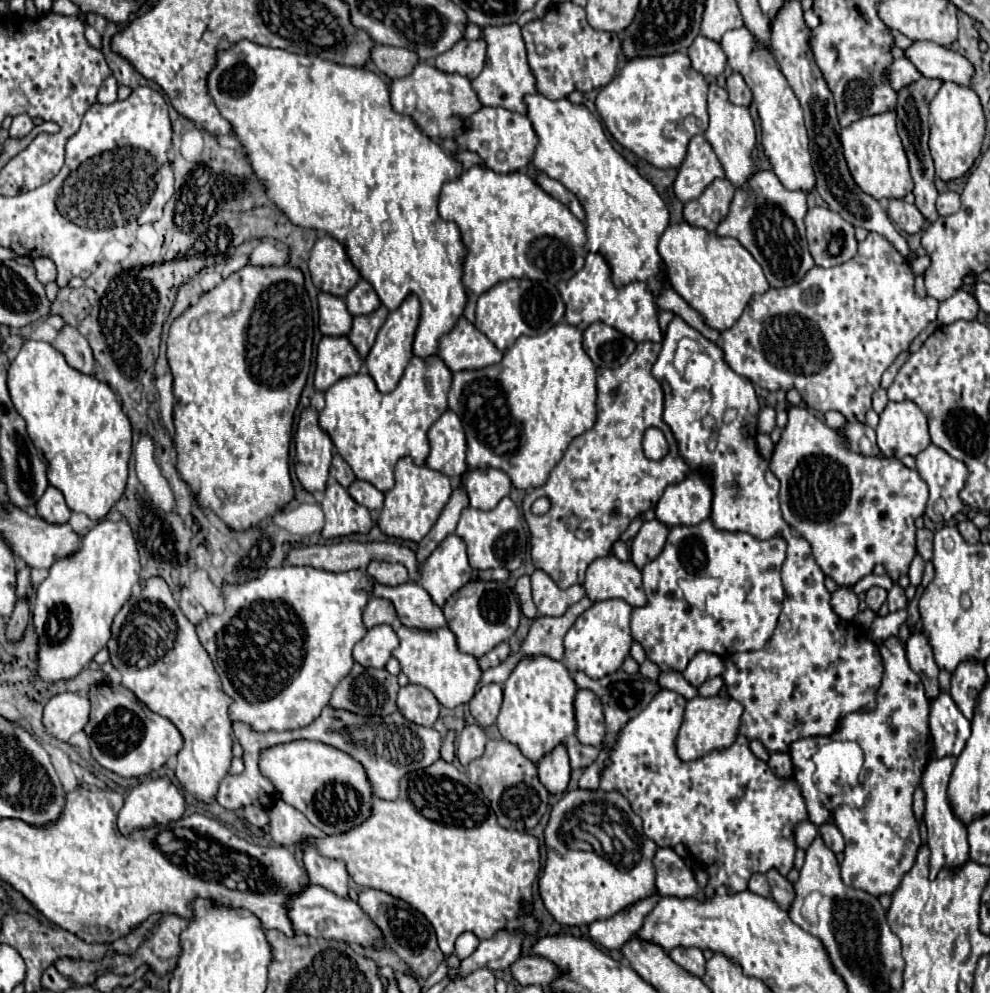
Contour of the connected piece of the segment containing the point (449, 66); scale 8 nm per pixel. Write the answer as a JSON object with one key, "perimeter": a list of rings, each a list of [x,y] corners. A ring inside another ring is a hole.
{"perimeter":[[[461,38],[453,48],[435,58],[435,68],[447,74],[461,74],[473,80],[483,70],[485,52],[487,52],[487,42],[483,38],[477,40]]]}

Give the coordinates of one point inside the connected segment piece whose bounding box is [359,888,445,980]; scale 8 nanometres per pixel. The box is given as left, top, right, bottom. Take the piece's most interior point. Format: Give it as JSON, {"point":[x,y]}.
{"point":[408,932]}

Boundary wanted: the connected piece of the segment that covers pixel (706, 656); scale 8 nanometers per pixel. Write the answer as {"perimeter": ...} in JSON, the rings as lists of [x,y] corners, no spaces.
{"perimeter":[[[699,652],[695,654],[695,658],[689,662],[689,666],[685,668],[683,676],[689,684],[693,684],[695,688],[701,686],[705,680],[719,676],[723,672],[723,658],[717,654],[709,654],[709,652]]]}

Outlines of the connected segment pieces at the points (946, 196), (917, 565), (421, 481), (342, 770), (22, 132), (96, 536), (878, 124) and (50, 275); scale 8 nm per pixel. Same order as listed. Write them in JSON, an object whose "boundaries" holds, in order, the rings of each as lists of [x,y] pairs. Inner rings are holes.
{"boundaries":[[[[943,192],[937,198],[937,212],[939,212],[939,216],[949,216],[949,214],[957,212],[959,206],[961,206],[959,204],[959,194],[955,194],[955,192]]],[[[917,553],[910,564],[908,572],[910,583],[915,587],[921,584],[924,566],[923,558]]],[[[401,458],[395,466],[395,488],[385,494],[385,504],[379,514],[379,528],[383,534],[407,542],[419,542],[439,518],[443,506],[451,498],[451,482],[445,474],[437,474],[437,470],[429,470],[427,466],[415,466],[411,458]]],[[[297,740],[285,746],[263,750],[259,768],[275,784],[281,800],[303,812],[313,826],[329,836],[349,832],[371,816],[375,798],[373,786],[367,778],[365,768],[343,750],[337,750],[323,742]]],[[[19,114],[13,118],[11,128],[9,128],[9,136],[11,138],[25,138],[31,130],[33,130],[33,118],[29,118],[29,114]]],[[[125,520],[99,522],[93,530],[89,530],[81,538],[81,548],[77,554],[55,562],[49,568],[49,576],[39,584],[33,606],[33,626],[39,636],[39,652],[37,652],[39,678],[45,682],[77,678],[89,666],[93,656],[107,646],[111,638],[113,618],[125,606],[137,582],[139,582],[139,552],[133,532]]],[[[893,112],[867,116],[843,128],[841,144],[843,144],[849,172],[865,194],[873,196],[875,200],[883,200],[883,198],[893,200],[893,198],[903,198],[907,192],[913,190],[913,182],[909,174],[909,160],[905,156],[901,138],[897,134]]],[[[35,258],[35,270],[37,270],[37,276],[41,278],[43,284],[47,282],[53,282],[57,278],[57,270],[55,270],[55,264],[49,260],[49,258]]]]}

